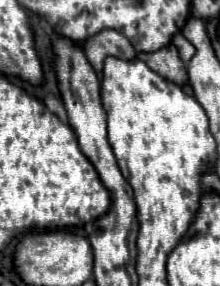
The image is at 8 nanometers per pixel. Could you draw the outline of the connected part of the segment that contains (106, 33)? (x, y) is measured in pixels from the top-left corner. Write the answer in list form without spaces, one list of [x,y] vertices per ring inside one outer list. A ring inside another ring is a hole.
[[[103,29],[95,37],[89,37],[87,41],[83,41],[83,51],[99,77],[101,77],[105,57],[113,55],[119,59],[135,59],[133,45],[125,35],[121,35],[115,29]]]

